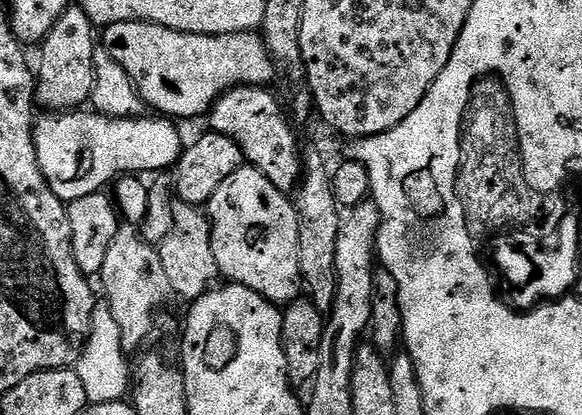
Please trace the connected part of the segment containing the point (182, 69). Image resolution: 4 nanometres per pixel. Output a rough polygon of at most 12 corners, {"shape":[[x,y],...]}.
{"shape":[[141,20],[102,48],[165,117],[211,113],[278,68],[263,35]]}

